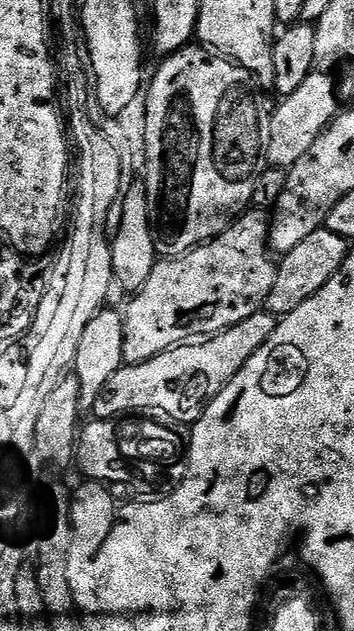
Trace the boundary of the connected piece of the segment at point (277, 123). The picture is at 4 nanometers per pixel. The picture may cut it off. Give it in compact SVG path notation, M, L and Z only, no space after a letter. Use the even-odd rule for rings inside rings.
M313 70L294 90L294 94L283 97L280 109L273 111L270 116L270 142L268 143L268 162L271 167L290 169L296 165L314 146L314 142L328 129L334 117L338 114L338 84L327 76L327 71Z

